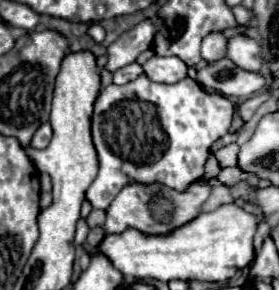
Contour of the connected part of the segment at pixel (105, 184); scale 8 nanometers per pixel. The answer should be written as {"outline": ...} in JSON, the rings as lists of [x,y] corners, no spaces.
{"outline":[[[139,75],[127,85],[107,85],[93,109],[91,117],[91,135],[93,145],[99,155],[99,173],[97,179],[87,189],[87,201],[93,209],[107,209],[111,201],[119,195],[125,185],[133,183],[161,183],[175,191],[187,191],[197,179],[205,173],[205,163],[211,157],[211,145],[229,131],[233,117],[233,103],[219,93],[203,93],[193,79],[183,79],[175,85],[161,85],[149,81],[145,75]]]}

